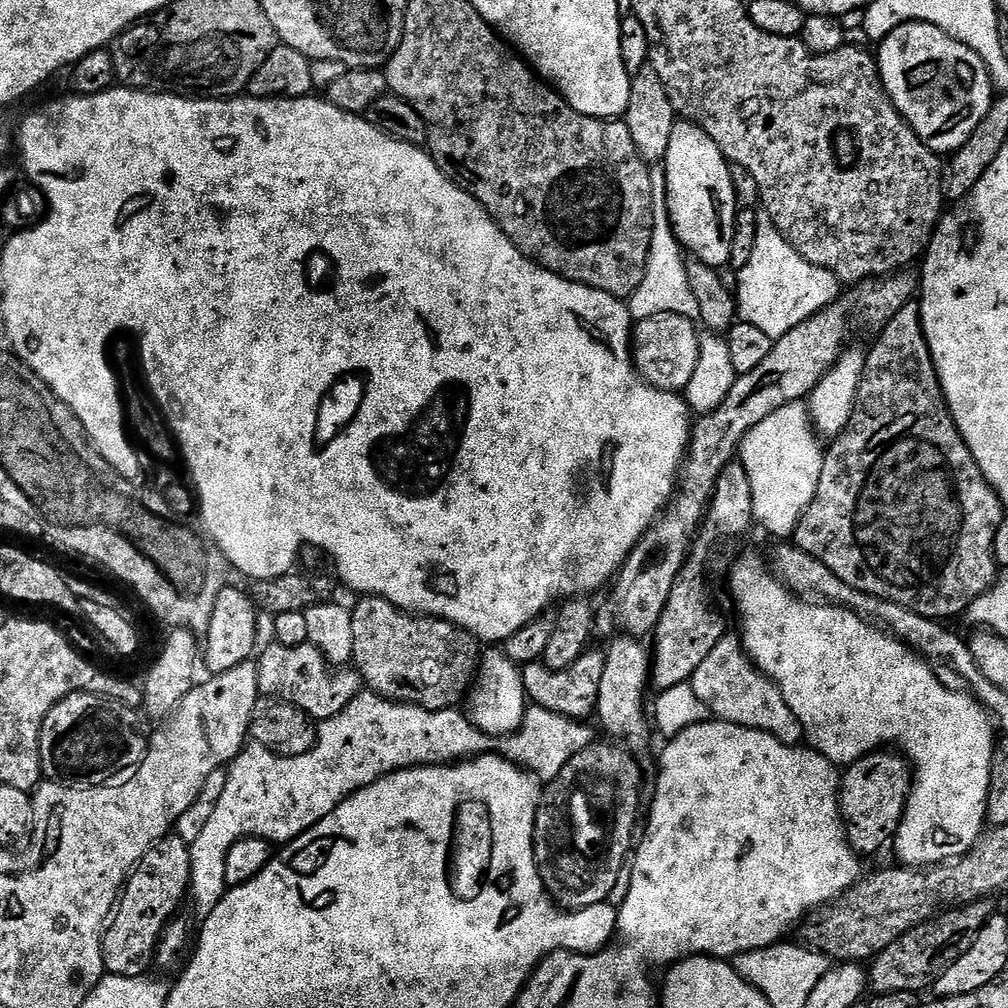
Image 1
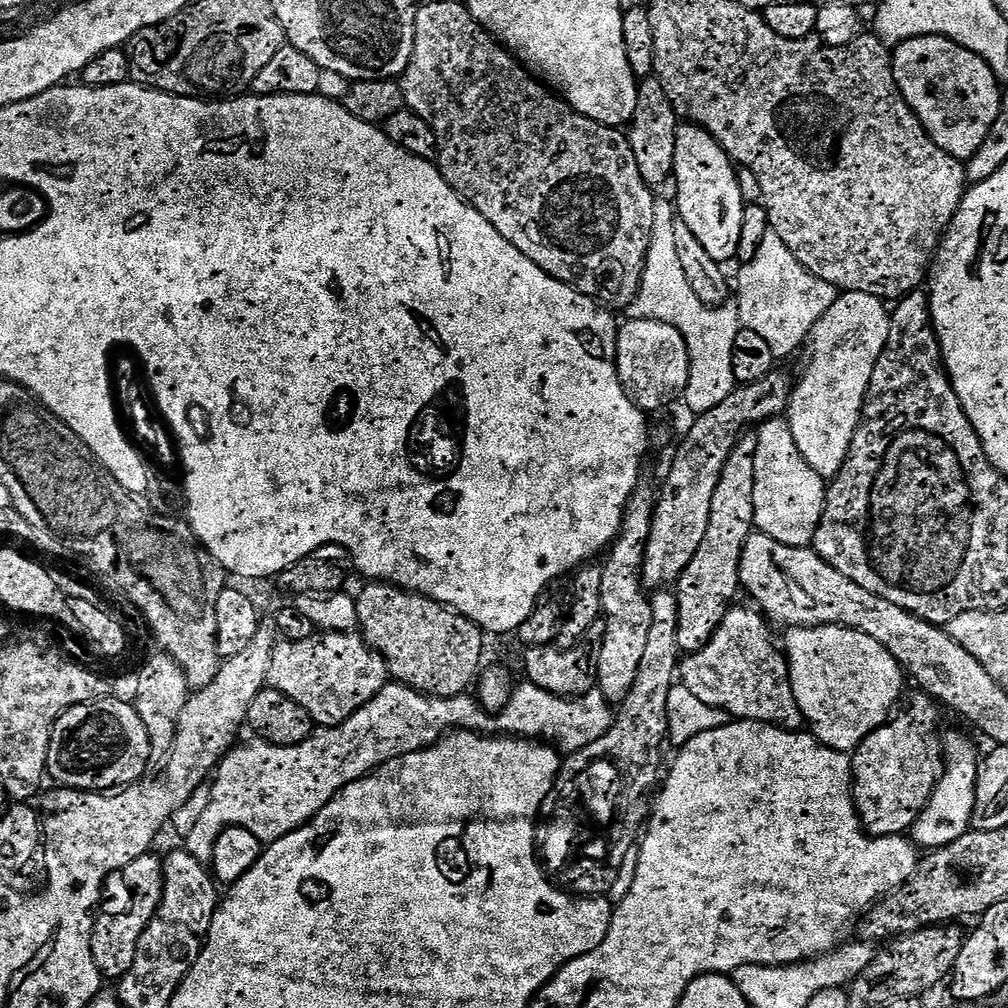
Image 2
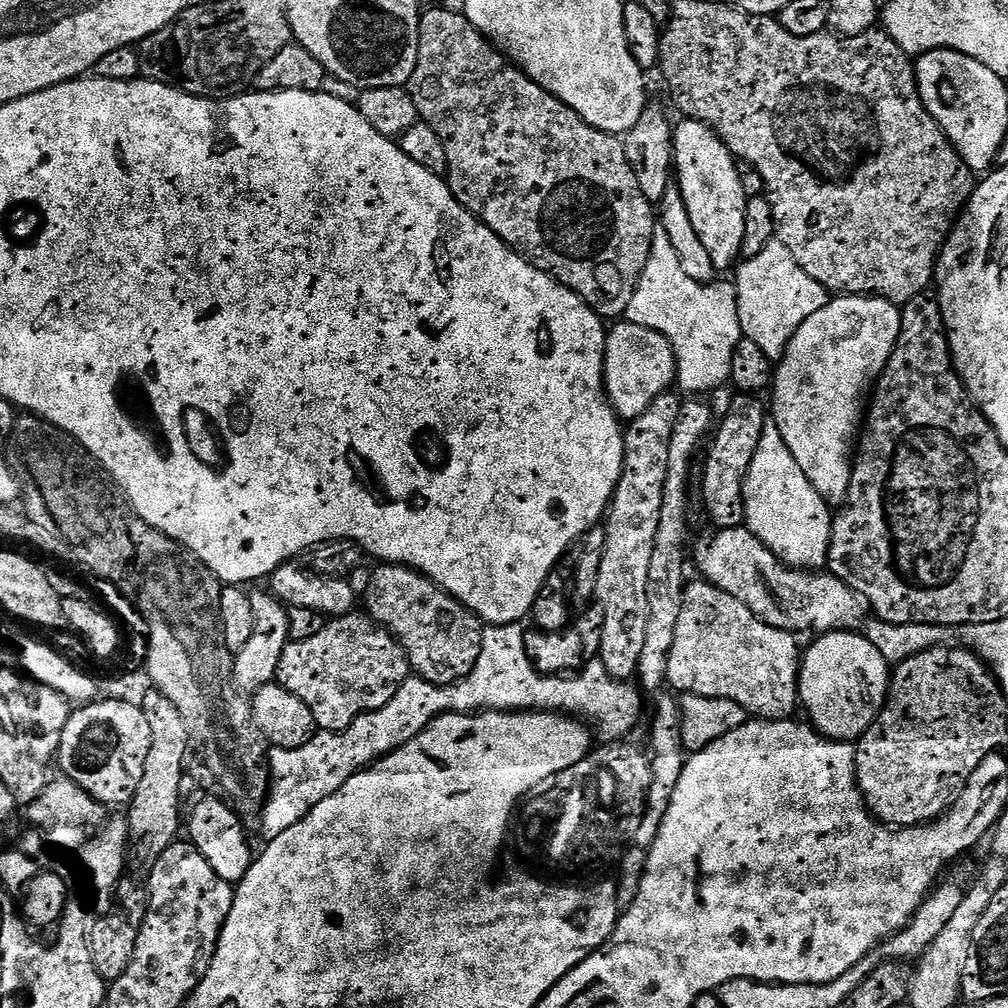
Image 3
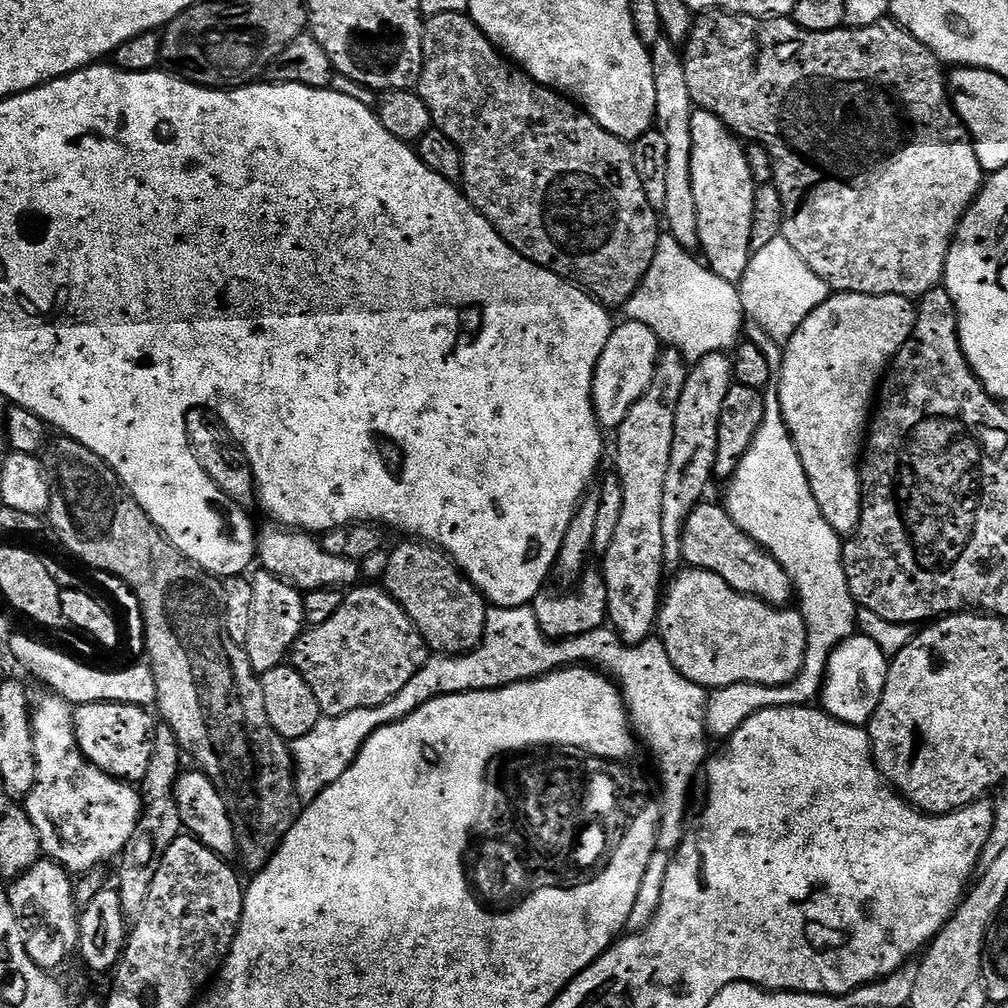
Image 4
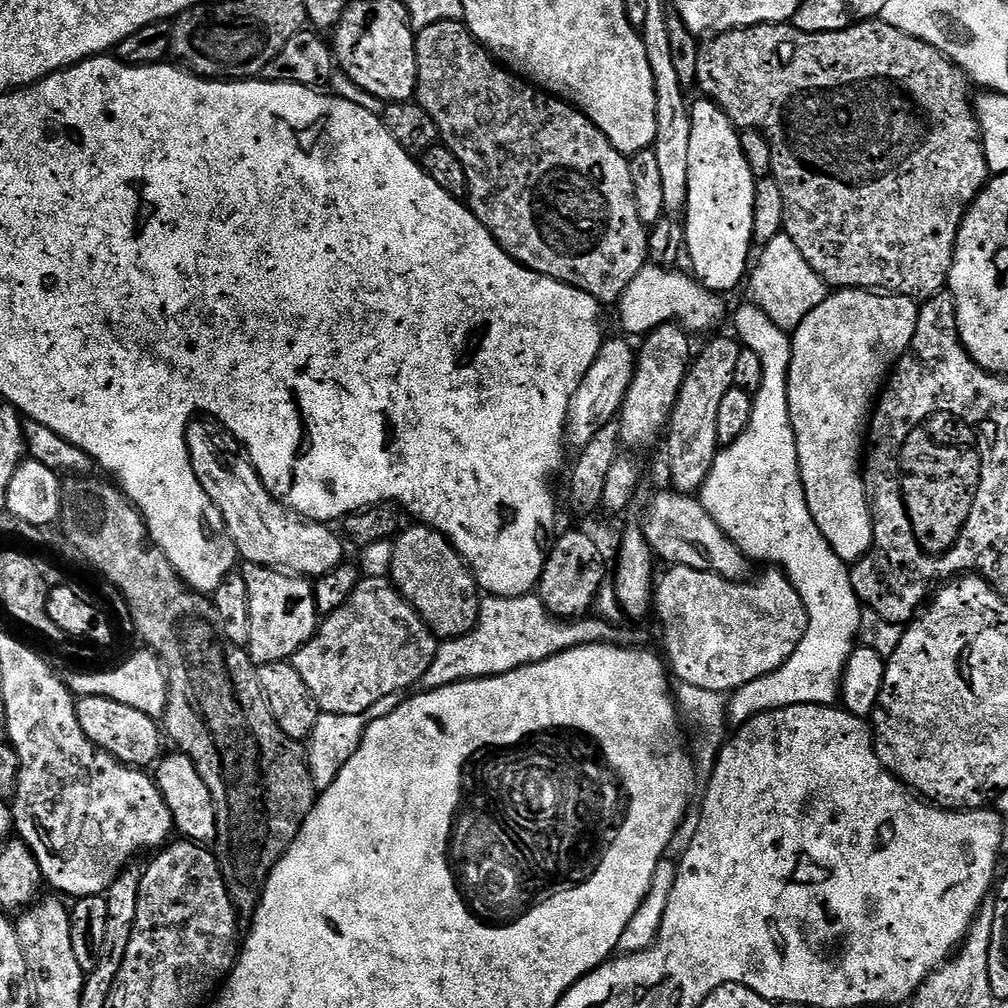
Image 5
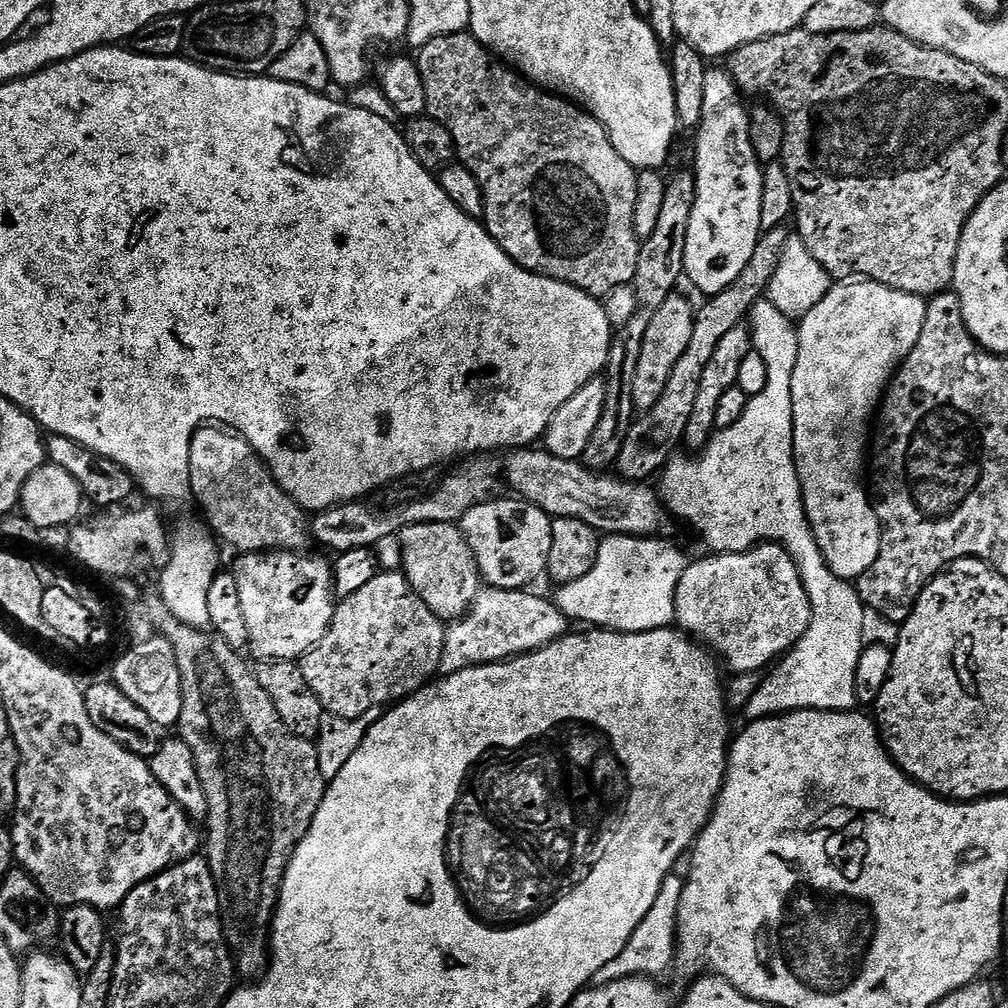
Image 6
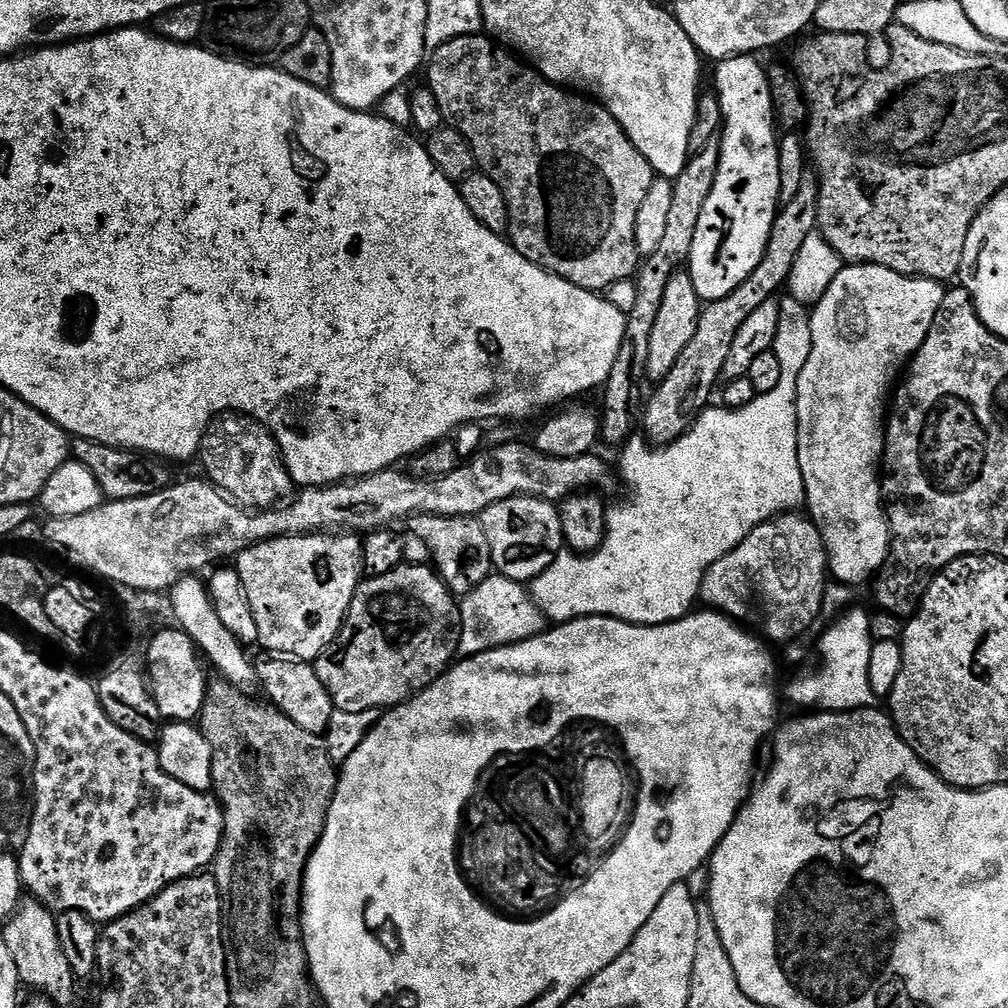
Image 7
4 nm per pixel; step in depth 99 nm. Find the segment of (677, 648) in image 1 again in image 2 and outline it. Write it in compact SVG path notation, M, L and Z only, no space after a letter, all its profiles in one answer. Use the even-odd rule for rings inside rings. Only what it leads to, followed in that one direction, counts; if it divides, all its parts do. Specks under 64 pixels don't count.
M745 431L736 441L732 453L726 458L722 472L718 478L718 486L714 489L714 498L710 498L710 522L706 525L706 535L698 545L694 558L690 558L690 566L680 572L680 579L674 585L678 598L678 646L681 653L691 654L702 650L706 642L722 626L722 618L726 618L732 600L740 587L740 559L746 546L746 538L750 538L756 528L754 518L754 462L758 442L757 433Z

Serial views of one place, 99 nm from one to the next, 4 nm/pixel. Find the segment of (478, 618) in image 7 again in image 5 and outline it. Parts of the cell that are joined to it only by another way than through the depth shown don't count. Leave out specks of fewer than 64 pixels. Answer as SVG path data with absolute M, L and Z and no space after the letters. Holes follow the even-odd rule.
M485 595L480 601L480 621L465 636L459 636L457 640L443 641L437 647L434 654L434 662L430 662L430 670L426 670L422 681L425 689L441 688L456 684L459 680L481 680L491 676L510 674L527 664L537 664L546 658L550 658L559 652L565 652L571 648L577 648L583 644L615 644L632 646L637 643L636 636L632 632L624 633L616 628L615 623L603 618L585 618L582 620L558 620L551 616L542 606L539 595L527 596L493 596Z

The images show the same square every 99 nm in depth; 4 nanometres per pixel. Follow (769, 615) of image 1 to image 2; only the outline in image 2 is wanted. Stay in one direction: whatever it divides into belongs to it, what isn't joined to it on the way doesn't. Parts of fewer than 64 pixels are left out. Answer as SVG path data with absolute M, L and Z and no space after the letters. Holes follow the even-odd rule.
M818 624L814 628L788 628L785 633L782 651L788 657L788 677L807 727L826 746L855 752L875 728L888 723L890 713L901 703L904 669L886 646L853 628ZM960 732L943 737L942 755L946 761L944 771L936 782L936 789L914 825L914 840L921 849L935 850L950 846L972 828L972 811L976 805L976 775L980 773L981 757L976 748Z

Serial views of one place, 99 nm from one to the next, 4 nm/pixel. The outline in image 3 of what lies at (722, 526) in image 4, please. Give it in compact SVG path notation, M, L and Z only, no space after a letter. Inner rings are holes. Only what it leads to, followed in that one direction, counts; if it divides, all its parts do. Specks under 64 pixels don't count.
M747 527L721 528L711 540L704 536L696 544L696 568L701 577L726 594L737 596L751 612L770 626L793 634L856 630L865 623L866 605L859 594L837 576L824 570L788 567L748 531Z

